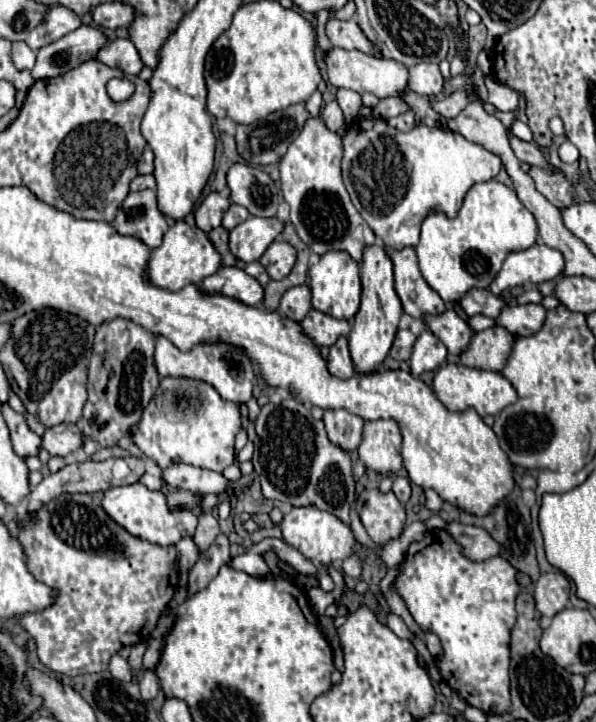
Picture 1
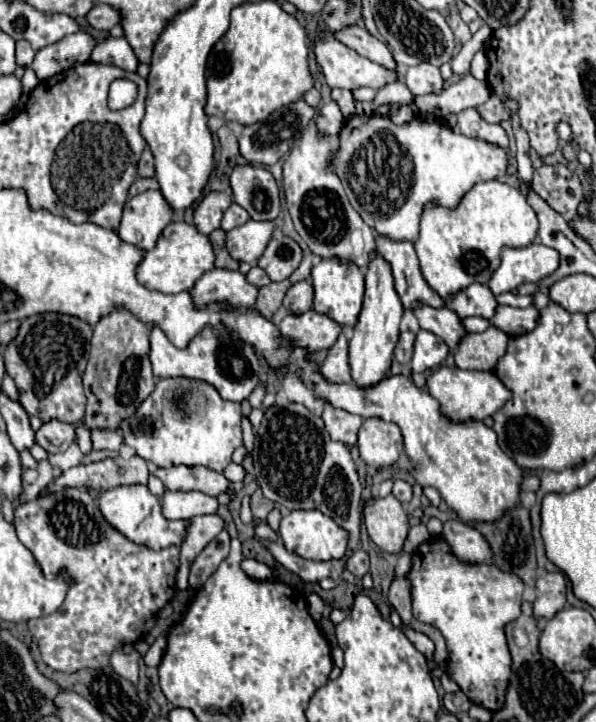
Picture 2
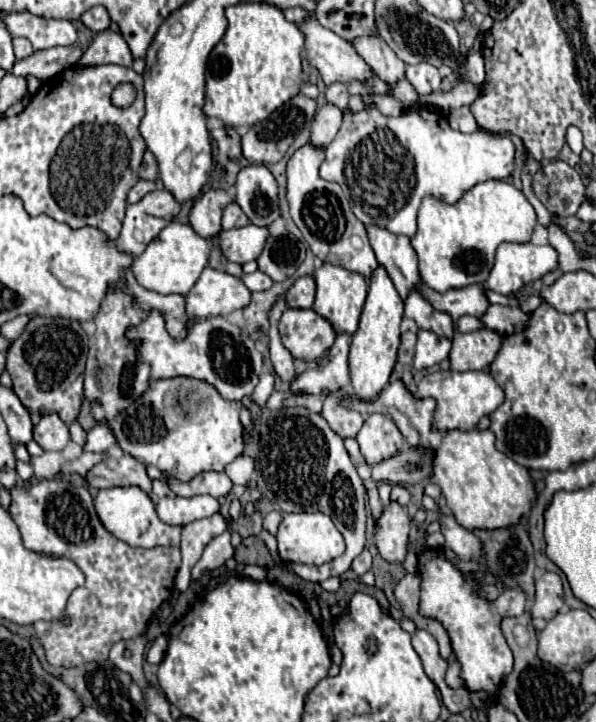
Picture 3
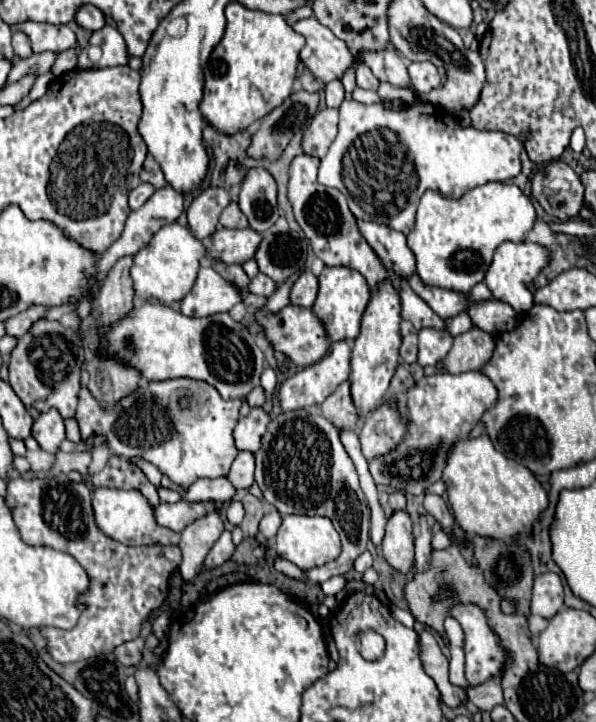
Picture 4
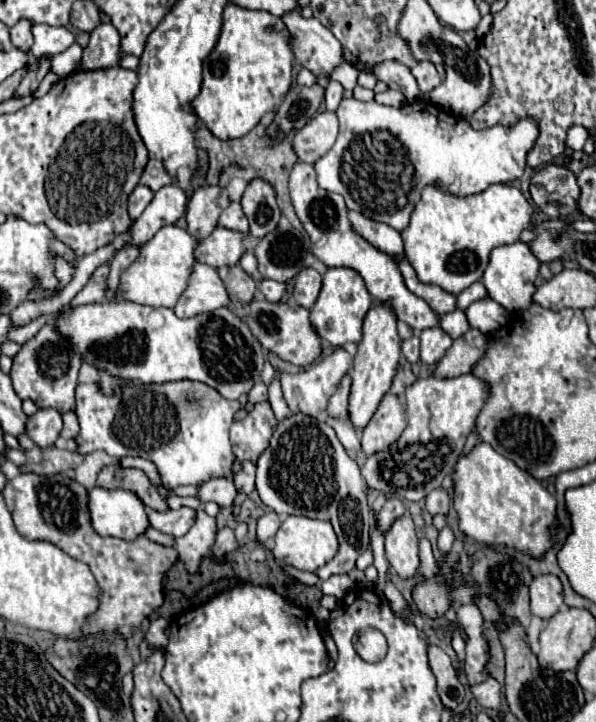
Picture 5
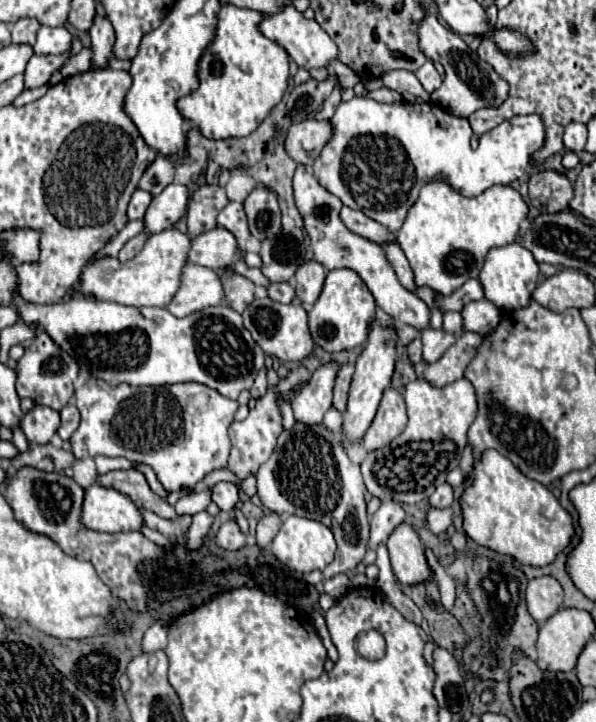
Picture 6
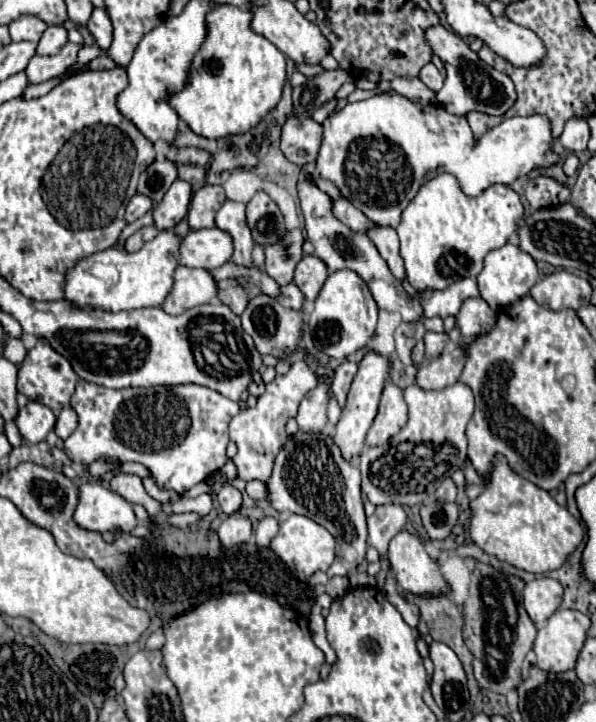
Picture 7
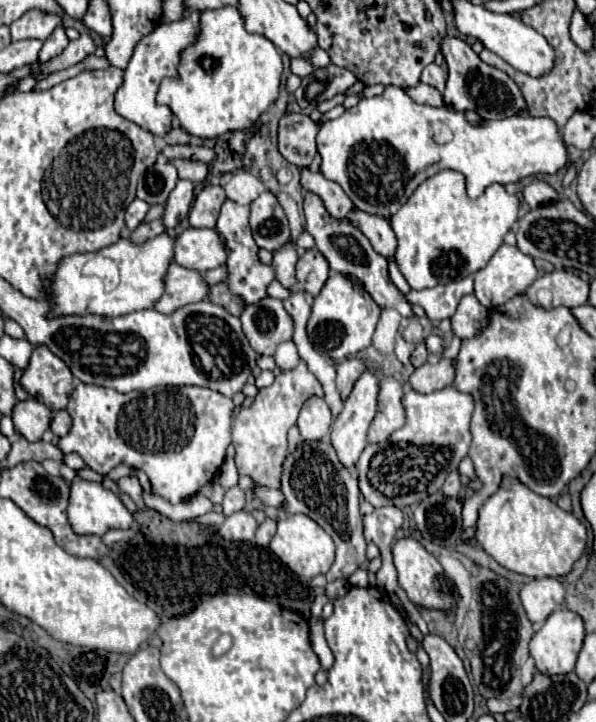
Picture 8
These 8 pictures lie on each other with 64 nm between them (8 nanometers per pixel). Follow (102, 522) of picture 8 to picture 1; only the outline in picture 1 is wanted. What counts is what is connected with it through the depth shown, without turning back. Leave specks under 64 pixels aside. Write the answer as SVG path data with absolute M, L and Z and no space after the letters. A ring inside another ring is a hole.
M140 482L130 484L130 486L110 488L108 492L104 492L102 508L126 532L130 532L132 536L136 536L140 540L148 540L150 544L156 544L156 546L178 544L182 538L192 536L194 530L196 530L196 524L198 524L194 512L190 512L190 510L170 512L170 508L166 504L166 496L162 492L150 492Z

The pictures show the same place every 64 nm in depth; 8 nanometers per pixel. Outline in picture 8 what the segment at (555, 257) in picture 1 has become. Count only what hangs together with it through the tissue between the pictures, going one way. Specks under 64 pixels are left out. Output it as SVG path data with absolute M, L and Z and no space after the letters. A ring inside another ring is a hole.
M504 244L496 250L496 254L490 258L490 262L474 274L474 296L478 298L478 302L482 306L496 308L496 306L504 304L506 300L510 300L512 296L524 292L524 288L528 288L528 284L532 284L532 280L536 276L538 276L538 272L536 272L532 258L522 254L516 246Z

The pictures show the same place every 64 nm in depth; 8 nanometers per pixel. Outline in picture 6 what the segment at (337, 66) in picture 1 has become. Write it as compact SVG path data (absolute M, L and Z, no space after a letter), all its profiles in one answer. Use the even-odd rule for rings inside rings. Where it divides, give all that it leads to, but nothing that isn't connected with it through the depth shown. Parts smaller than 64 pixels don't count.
M286 4L276 14L262 16L258 28L266 38L280 44L300 68L306 68L306 70L308 68L320 68L320 66L326 66L330 60L336 58L338 50L336 50L336 44L330 40L330 36L320 28L320 24L316 20L306 20L292 4Z

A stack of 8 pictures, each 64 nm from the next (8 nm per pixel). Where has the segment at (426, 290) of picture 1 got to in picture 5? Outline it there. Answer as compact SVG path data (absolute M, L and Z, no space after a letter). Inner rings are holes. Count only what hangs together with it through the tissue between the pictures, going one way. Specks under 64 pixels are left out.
M348 210L348 220L350 220L350 226L354 232L358 232L362 238L366 238L372 246L380 248L388 256L396 258L398 254L404 252L400 232L396 232L394 228L388 228L388 224L374 222L374 220L366 218L364 214L352 212L352 210Z

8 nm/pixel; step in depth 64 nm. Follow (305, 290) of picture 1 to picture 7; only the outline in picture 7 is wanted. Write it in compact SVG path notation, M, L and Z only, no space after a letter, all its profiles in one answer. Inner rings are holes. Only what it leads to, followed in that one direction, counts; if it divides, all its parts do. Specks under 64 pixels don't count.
M310 254L310 256L304 256L298 266L296 266L296 272L294 272L294 282L296 286L304 292L306 300L316 300L322 284L326 282L328 278L328 266L316 256L316 254Z

